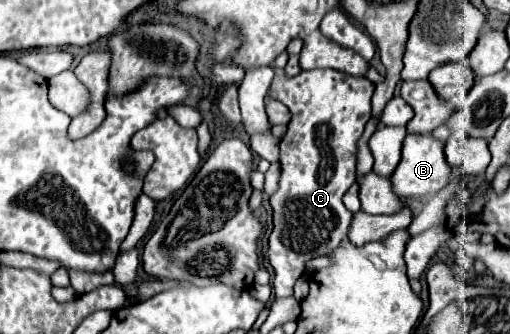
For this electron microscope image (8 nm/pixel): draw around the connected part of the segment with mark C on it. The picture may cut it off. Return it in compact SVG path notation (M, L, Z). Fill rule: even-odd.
M275 69L269 95L291 111L287 133L281 139L279 191L271 197L275 227L267 255L275 269L273 295L277 299L293 295L293 285L303 275L307 261L329 255L349 239L353 213L341 199L355 183L357 139L371 119L373 91L375 83L369 79L355 79L331 69L301 71L295 77L285 77L283 69Z

